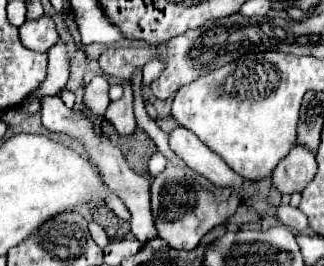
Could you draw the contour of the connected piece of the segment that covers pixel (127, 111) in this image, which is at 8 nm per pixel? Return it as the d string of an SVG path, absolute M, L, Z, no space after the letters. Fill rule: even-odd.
M125 89L119 101L111 101L105 113L105 119L113 123L119 135L133 135L137 129L137 121L133 115L133 91Z

